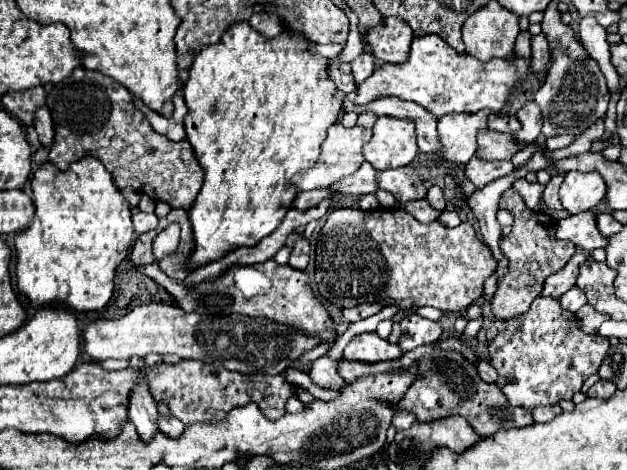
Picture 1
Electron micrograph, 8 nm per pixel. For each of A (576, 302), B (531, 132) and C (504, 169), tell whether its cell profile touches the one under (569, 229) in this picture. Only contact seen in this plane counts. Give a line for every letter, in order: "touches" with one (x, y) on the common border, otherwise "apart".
A: apart
B: apart
C: apart

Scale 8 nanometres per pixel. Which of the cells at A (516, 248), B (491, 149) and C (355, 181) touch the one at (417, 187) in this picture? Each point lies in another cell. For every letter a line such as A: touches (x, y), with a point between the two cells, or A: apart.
A: apart
B: apart
C: touches (377, 180)

